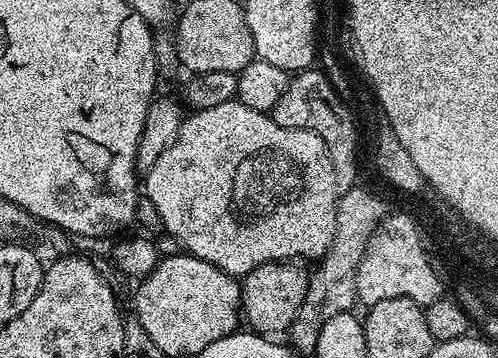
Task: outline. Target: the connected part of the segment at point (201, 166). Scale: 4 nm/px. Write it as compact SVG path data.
M237 99L222 102L222 106L210 106L210 110L193 111L191 114L185 115L174 142L170 142L170 146L166 146L166 150L162 150L162 158L158 158L158 162L154 162L154 166L150 166L150 170L143 177L142 192L143 195L144 192L148 195L149 202L158 211L164 212L163 231L172 236L187 255L202 258L237 278L247 276L250 270L263 264L308 262L304 260L319 261L321 256L328 253L328 247L331 246L336 233L338 193L334 186L334 166L330 162L326 142L322 142L322 138L318 138L318 134L314 134L310 130L278 126L278 122L274 122L269 113L250 110L250 106L241 104Z

